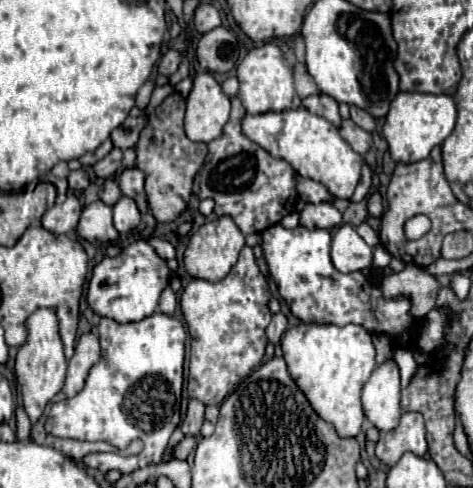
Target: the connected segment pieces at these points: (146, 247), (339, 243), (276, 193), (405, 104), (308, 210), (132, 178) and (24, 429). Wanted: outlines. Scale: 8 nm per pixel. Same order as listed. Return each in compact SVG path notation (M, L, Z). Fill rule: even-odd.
M137 240L115 258L107 256L93 268L87 288L87 302L99 316L113 318L121 324L139 322L151 316L159 306L161 292L169 286L169 272L167 262L155 252L155 248L145 240Z
M343 224L333 236L331 260L339 272L367 270L373 260L373 248L365 244L353 226Z
M231 100L231 120L221 138L209 142L209 154L195 180L195 196L199 200L213 198L217 216L233 216L243 234L263 232L279 224L289 212L295 210L297 200L297 172L285 162L273 158L267 150L241 134L241 114L245 114L241 100Z
M399 92L391 102L391 108L383 126L383 136L389 144L391 158L401 164L425 160L433 150L433 146L441 144L453 132L455 122L457 122L457 110L451 96Z
M321 202L321 204L307 204L301 212L301 224L307 228L325 228L325 230L333 230L341 224L341 212L329 204L329 202Z
M127 168L127 170L123 170L123 174L119 176L117 182L119 182L121 192L125 196L133 198L141 212L147 212L147 198L145 198L145 190L143 190L145 174L139 168Z
M17 408L17 438L19 440L27 440L29 438L29 430L31 430L31 422L29 422L25 410Z

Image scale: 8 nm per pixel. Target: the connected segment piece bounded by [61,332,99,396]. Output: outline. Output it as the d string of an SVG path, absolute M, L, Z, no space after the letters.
M91 332L83 334L75 346L73 358L69 360L67 380L61 392L65 396L75 396L83 388L85 378L97 360L99 360L99 338Z

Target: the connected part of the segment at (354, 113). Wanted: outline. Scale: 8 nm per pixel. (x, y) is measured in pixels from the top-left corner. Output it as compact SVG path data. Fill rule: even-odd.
M351 106L351 120L357 126L361 126L363 130L367 130L367 132L373 132L375 130L375 118L367 110L361 110L357 106Z

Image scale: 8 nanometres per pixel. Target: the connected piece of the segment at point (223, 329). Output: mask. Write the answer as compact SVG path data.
M245 246L231 272L219 280L191 280L181 294L181 310L191 334L191 366L187 392L203 404L221 404L241 380L263 360L269 344L265 328L271 322L269 300L273 298L265 276L259 272L253 250Z

